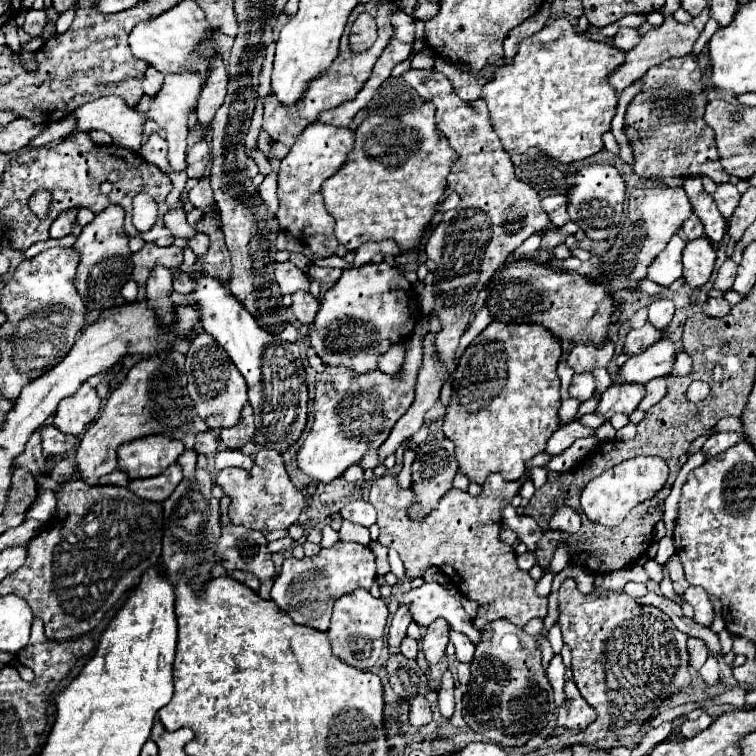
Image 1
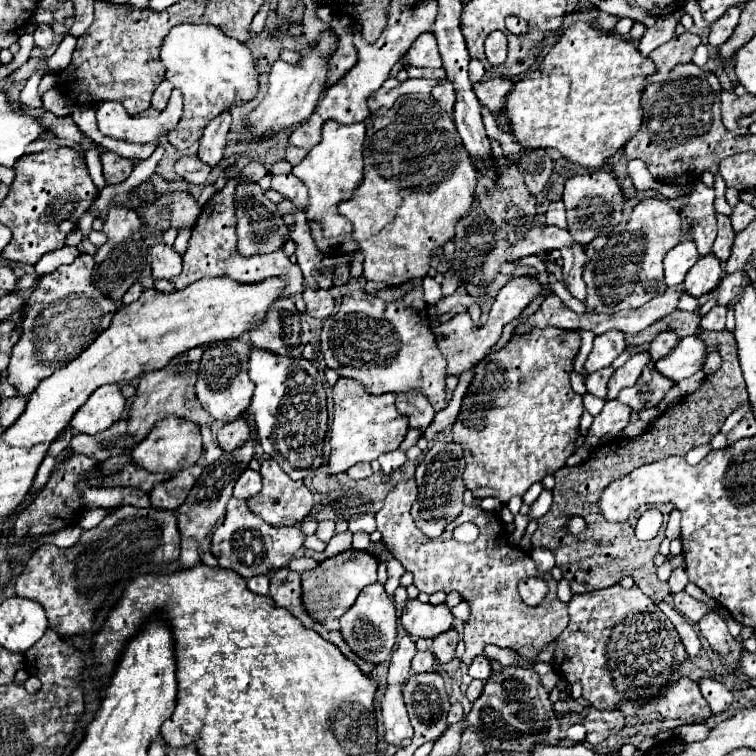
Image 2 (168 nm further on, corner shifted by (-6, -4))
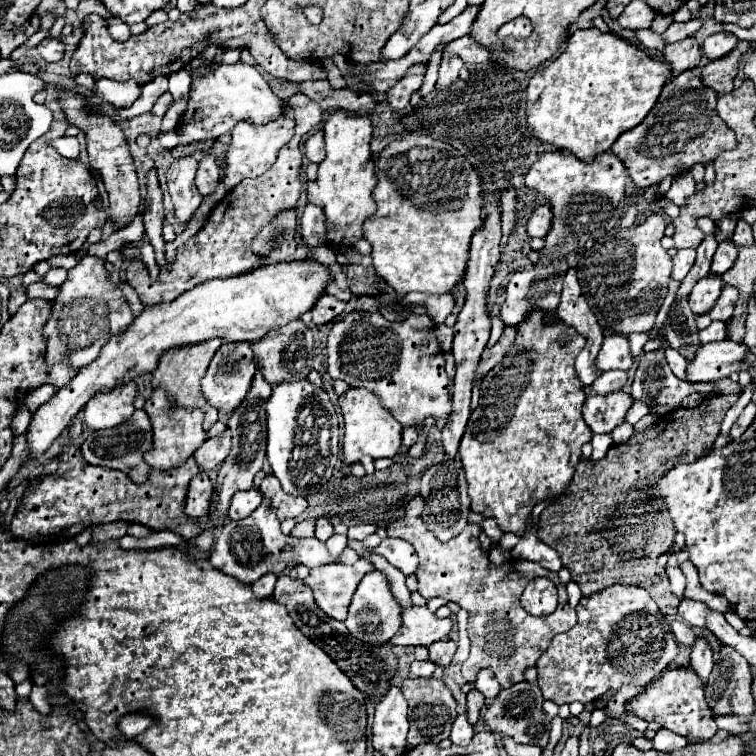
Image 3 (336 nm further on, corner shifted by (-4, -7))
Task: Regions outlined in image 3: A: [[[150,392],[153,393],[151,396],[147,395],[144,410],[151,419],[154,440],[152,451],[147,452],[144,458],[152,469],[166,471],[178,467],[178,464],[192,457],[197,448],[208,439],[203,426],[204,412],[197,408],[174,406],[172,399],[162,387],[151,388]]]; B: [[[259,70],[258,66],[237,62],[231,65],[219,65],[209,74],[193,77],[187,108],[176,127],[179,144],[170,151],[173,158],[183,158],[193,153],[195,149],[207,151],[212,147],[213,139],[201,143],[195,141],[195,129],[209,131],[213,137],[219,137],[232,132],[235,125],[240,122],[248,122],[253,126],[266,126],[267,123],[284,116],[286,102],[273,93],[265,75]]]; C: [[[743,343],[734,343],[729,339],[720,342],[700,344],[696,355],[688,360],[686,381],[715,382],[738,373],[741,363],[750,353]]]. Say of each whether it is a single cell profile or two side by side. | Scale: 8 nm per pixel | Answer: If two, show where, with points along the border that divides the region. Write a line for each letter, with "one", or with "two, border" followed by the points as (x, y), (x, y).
A: one
B: one
C: one

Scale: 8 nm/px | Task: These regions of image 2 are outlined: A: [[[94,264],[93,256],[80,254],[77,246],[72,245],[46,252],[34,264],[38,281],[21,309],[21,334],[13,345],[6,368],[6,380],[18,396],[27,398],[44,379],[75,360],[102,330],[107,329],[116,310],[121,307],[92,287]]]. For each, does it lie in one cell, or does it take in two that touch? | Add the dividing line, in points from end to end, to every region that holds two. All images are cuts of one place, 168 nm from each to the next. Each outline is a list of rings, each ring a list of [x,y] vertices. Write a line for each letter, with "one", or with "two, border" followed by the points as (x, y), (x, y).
A: two, border (79, 253), (72, 262), (59, 265), (49, 273), (38, 276)

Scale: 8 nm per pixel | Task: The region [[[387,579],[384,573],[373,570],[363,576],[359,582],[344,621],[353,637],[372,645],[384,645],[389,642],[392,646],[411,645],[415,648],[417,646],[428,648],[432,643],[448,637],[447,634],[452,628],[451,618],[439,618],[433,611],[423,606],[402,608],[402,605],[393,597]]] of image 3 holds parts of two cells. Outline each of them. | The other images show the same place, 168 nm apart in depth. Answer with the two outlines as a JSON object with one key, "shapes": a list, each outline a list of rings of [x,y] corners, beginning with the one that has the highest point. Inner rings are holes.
{"shapes":[[[[376,570],[363,576],[353,594],[353,598],[351,598],[348,615],[344,621],[353,637],[372,645],[384,645],[400,631],[402,626],[402,611],[404,608],[393,597],[387,579],[387,575]]],[[[412,606],[402,611],[402,626],[400,631],[388,641],[390,645],[407,645],[411,647],[424,646],[447,638],[451,631],[452,619],[439,618],[427,607]]]]}

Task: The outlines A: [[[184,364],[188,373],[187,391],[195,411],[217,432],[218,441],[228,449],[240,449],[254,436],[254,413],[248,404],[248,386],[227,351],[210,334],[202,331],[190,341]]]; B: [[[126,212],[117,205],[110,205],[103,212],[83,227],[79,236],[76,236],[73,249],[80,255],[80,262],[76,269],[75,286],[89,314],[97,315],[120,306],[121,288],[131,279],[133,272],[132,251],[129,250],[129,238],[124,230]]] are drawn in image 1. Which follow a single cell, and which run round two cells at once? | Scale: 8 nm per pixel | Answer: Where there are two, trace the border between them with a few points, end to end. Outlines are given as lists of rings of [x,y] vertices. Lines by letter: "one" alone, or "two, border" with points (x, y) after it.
A: two, border (247, 402), (242, 407), (238, 422), (230, 427), (221, 428), (217, 432)
B: one

